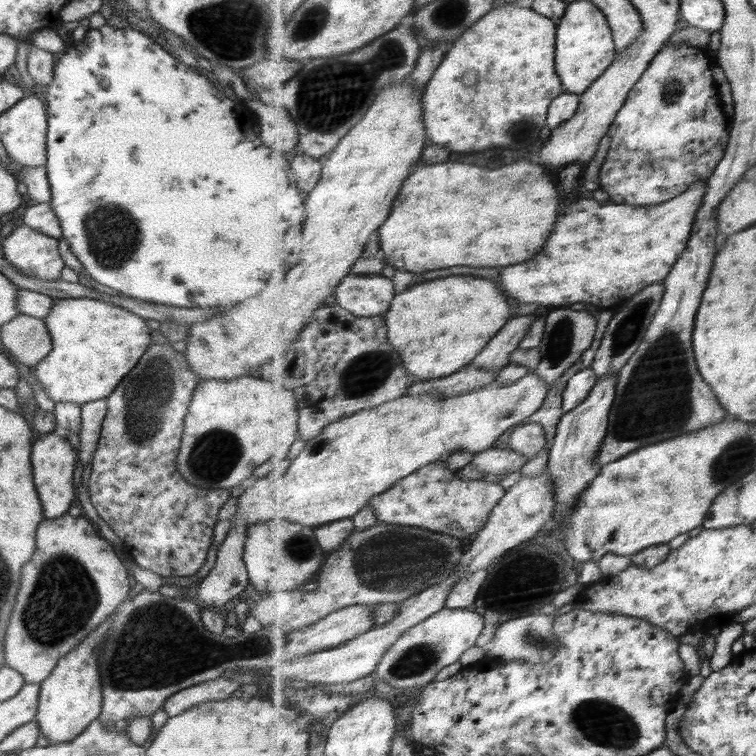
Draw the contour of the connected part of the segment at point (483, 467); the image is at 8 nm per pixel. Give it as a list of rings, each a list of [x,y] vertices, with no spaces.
[[[512,447],[504,450],[489,449],[475,454],[472,462],[479,470],[485,472],[488,478],[498,474],[509,474],[521,471],[529,465],[529,458]]]

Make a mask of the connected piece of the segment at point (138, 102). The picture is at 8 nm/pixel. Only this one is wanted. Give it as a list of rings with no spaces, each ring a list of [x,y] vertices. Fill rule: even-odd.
[[[103,25],[97,29],[88,29],[88,32],[84,35],[81,41],[73,42],[68,45],[62,52],[62,58],[58,60],[58,64],[55,65],[54,76],[47,89],[47,143],[46,143],[46,170],[47,178],[52,194],[50,199],[50,208],[52,212],[56,214],[60,226],[62,226],[62,237],[68,246],[72,254],[82,263],[83,270],[91,276],[95,282],[100,284],[106,284],[108,288],[114,288],[116,292],[122,292],[126,296],[132,296],[132,298],[140,298],[140,300],[148,300],[148,302],[154,302],[154,304],[172,304],[172,306],[184,306],[184,308],[192,308],[192,306],[198,306],[198,308],[208,308],[208,306],[218,306],[218,304],[228,304],[228,302],[242,302],[254,294],[258,294],[260,290],[256,288],[264,288],[266,280],[270,276],[286,276],[296,264],[298,264],[298,252],[302,252],[302,244],[304,244],[304,238],[302,238],[302,232],[304,232],[304,222],[306,222],[306,208],[304,208],[304,192],[298,188],[299,179],[296,176],[296,172],[292,170],[292,164],[286,156],[286,152],[276,152],[276,150],[270,150],[266,148],[265,144],[260,142],[260,138],[256,135],[258,140],[258,146],[254,144],[254,136],[246,136],[244,130],[242,130],[242,122],[240,122],[240,114],[238,112],[244,112],[242,106],[238,106],[234,100],[224,95],[224,91],[218,90],[204,75],[198,74],[196,70],[190,68],[187,64],[174,56],[170,56],[165,49],[162,49],[157,43],[152,42],[152,38],[144,36],[141,31],[134,30],[132,28],[124,27],[118,28],[116,26]]]

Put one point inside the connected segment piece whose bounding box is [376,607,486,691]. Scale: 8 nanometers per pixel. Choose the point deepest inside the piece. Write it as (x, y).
(424, 651)

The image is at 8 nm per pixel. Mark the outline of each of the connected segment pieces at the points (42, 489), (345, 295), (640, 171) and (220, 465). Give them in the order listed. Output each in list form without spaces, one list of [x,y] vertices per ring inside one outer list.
[[[58,432],[42,435],[36,440],[31,449],[31,464],[33,482],[42,504],[44,519],[58,519],[68,512],[74,498],[73,473],[78,461],[76,451],[70,446],[67,439],[59,436]]]
[[[389,272],[380,275],[348,275],[335,292],[338,304],[358,316],[387,313],[397,298],[396,284]]]
[[[670,45],[653,60],[652,66],[630,91],[625,107],[614,121],[611,149],[601,172],[602,188],[616,202],[632,206],[658,206],[684,195],[694,184],[708,181],[715,174],[732,139],[733,120],[726,114],[720,98],[712,72],[714,64],[714,58],[702,47]]]
[[[251,373],[238,378],[230,378],[230,380],[226,380],[226,382],[216,379],[199,381],[195,387],[188,414],[186,414],[185,417],[185,428],[182,435],[179,454],[175,457],[176,468],[178,468],[180,476],[182,476],[190,486],[196,486],[196,488],[202,488],[202,490],[218,489],[221,491],[223,489],[230,489],[237,493],[243,486],[252,480],[254,469],[260,466],[260,464],[267,462],[270,458],[288,459],[288,454],[290,454],[292,446],[294,446],[292,452],[294,452],[294,454],[297,452],[298,448],[301,446],[299,432],[300,420],[301,409],[299,408],[297,397],[293,391],[285,388],[284,383],[282,383],[282,387],[276,387],[276,383],[262,380],[258,375],[253,375]]]

